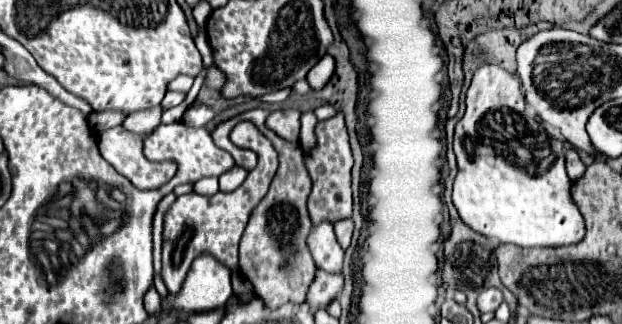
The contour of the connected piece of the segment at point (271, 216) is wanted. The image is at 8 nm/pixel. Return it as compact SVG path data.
M254 108L248 112L242 112L226 122L220 122L214 130L212 130L212 140L218 148L226 150L232 154L234 162L242 168L254 168L258 154L246 148L238 148L230 142L228 134L230 130L242 122L242 120L250 120L258 126L258 130L272 142L274 150L278 152L278 170L276 176L270 184L268 194L262 198L262 202L254 208L250 222L244 230L242 242L240 242L240 272L244 274L244 278L248 278L254 284L254 290L260 298L264 298L266 306L270 308L278 308L286 302L292 304L304 304L306 302L306 294L308 294L308 286L314 280L314 260L310 258L310 252L306 248L306 236L312 228L308 210L306 210L306 198L310 194L312 182L308 176L308 170L304 166L304 152L300 148L298 142L288 142L284 138L280 138L278 134L274 134L268 126L266 126L266 118L270 116L270 110L264 108Z

